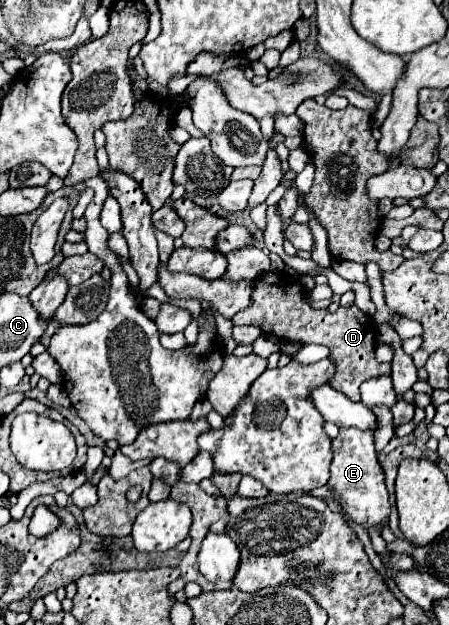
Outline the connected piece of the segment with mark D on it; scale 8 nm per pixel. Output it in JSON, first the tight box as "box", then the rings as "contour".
{"box":[233,273,389,401],"contour":[[[265,273],[253,285],[251,307],[239,311],[233,325],[257,325],[261,329],[273,329],[279,341],[297,343],[319,343],[331,349],[331,359],[337,363],[337,373],[331,379],[331,387],[341,391],[347,399],[359,401],[359,387],[363,381],[377,375],[389,375],[389,363],[379,363],[375,359],[375,321],[361,313],[355,305],[339,307],[339,311],[329,313],[327,309],[315,311],[305,299],[303,287],[295,279],[287,279],[287,273]]]}

